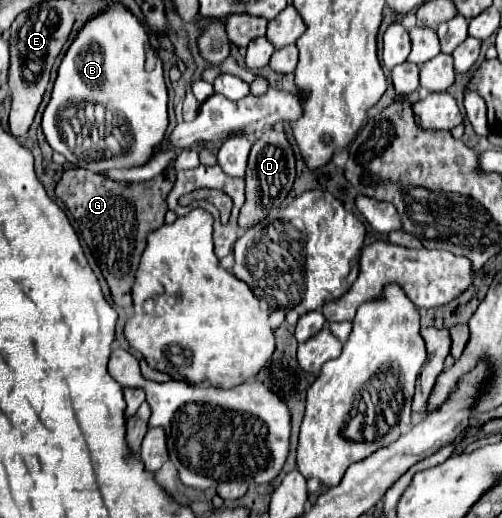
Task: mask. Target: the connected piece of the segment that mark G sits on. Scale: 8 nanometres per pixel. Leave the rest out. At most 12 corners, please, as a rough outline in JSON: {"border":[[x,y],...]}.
{"border":[[172,162],[146,182],[64,170],[56,196],[120,308],[164,224]]}

